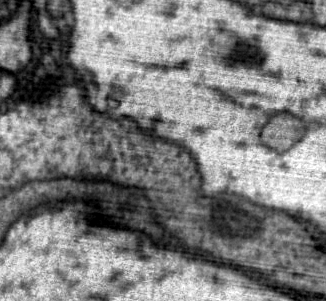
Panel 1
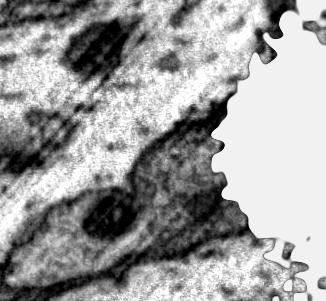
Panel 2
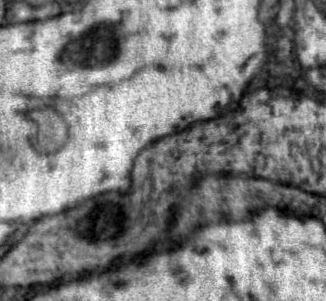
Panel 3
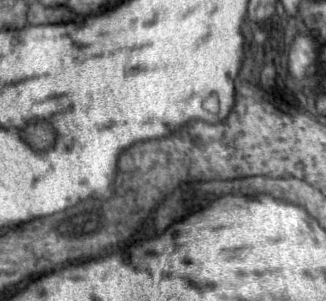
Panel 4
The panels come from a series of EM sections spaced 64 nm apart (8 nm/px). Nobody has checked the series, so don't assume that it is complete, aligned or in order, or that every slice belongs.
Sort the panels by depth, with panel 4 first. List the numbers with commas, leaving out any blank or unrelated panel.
4, 1, 3, 2

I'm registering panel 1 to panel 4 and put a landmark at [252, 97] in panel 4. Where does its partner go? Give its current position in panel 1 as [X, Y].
[69, 90]

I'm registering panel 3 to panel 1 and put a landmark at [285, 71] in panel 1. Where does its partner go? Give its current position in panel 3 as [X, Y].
[37, 67]

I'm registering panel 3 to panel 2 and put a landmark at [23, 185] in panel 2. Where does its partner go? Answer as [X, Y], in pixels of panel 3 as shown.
[19, 195]

